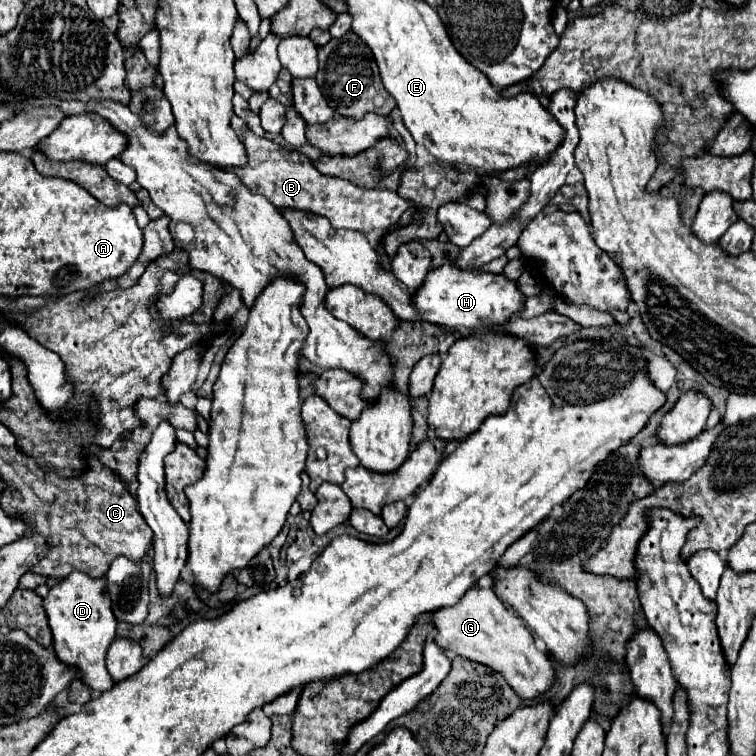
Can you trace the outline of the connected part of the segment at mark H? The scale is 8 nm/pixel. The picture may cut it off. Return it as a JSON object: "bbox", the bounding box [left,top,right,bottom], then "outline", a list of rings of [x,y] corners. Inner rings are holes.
{"bbox":[413,264,527,328],"outline":[[[445,264],[441,268],[435,268],[427,274],[423,286],[413,292],[415,294],[415,306],[419,308],[419,314],[435,324],[445,326],[461,326],[461,328],[483,328],[483,326],[501,326],[507,324],[513,316],[519,316],[523,312],[527,296],[517,288],[515,280],[509,280],[505,274],[491,274],[483,270],[467,270],[459,272],[453,264]]]}

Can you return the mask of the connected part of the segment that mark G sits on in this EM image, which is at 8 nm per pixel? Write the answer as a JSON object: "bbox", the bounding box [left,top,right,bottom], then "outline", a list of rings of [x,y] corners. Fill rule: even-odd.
{"bbox":[433,588,555,700],"outline":[[[471,588],[459,604],[435,612],[433,624],[437,628],[435,642],[445,652],[469,658],[499,672],[523,700],[533,700],[545,694],[555,682],[555,668],[549,656],[539,648],[539,644],[535,644],[535,638],[523,620],[507,610],[491,588]]]}

